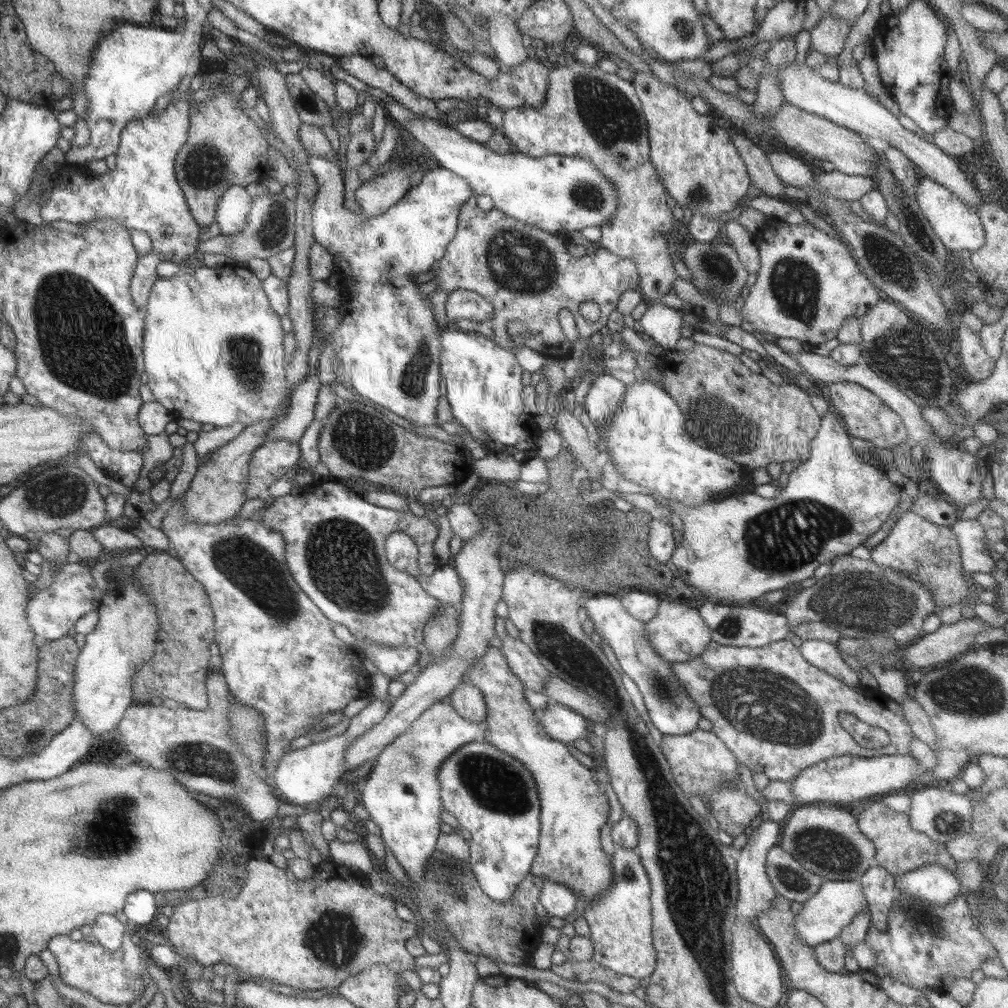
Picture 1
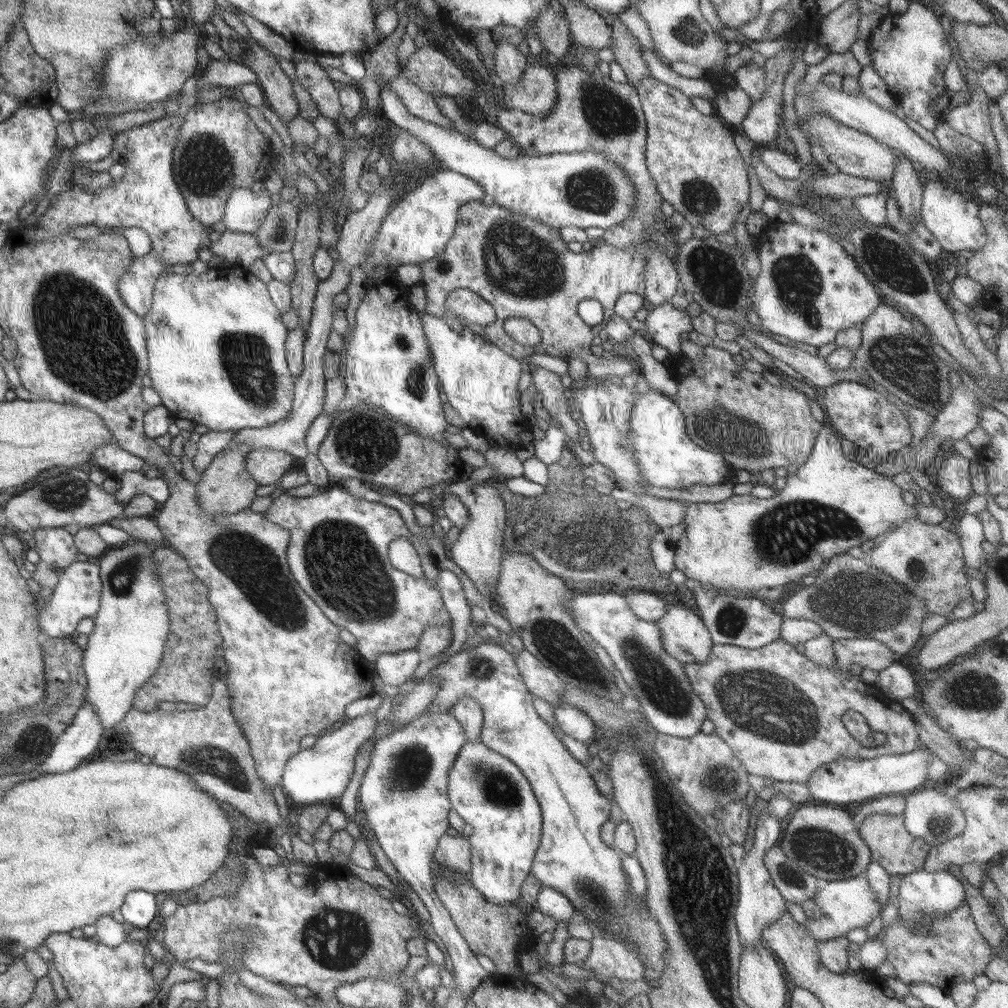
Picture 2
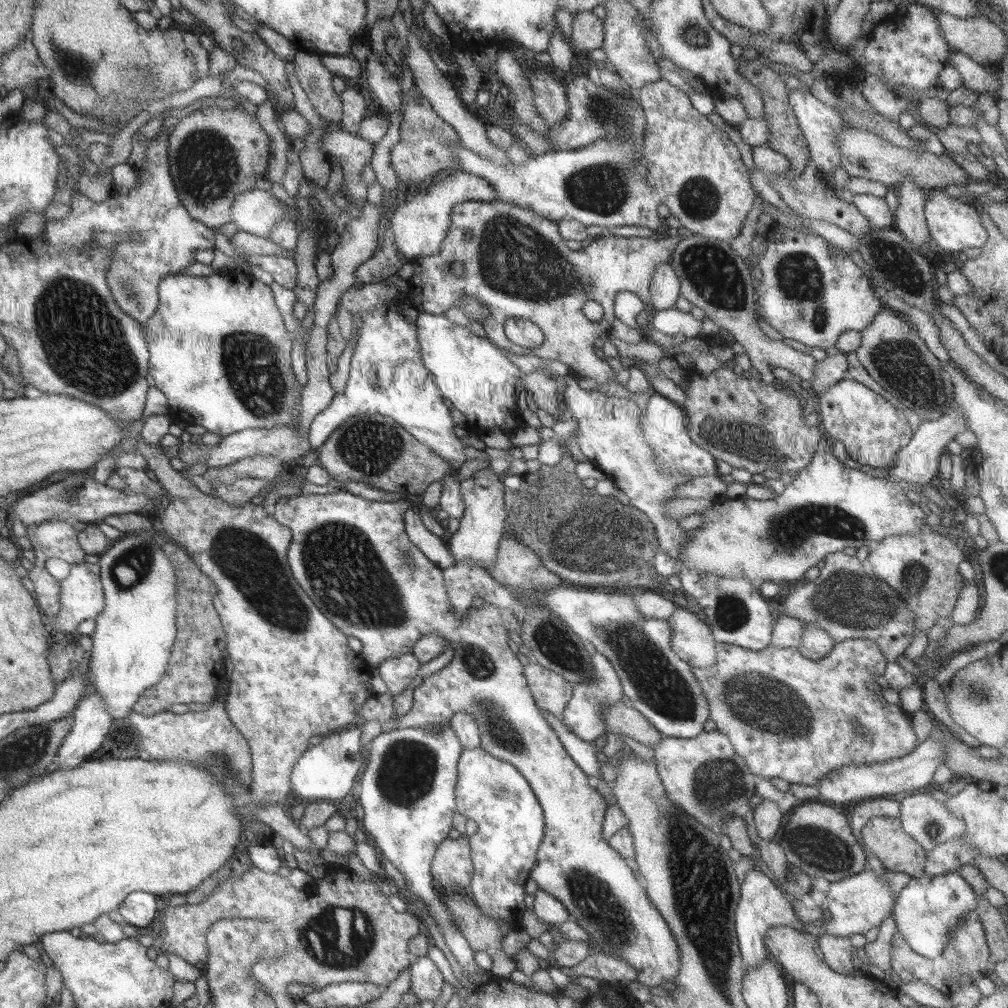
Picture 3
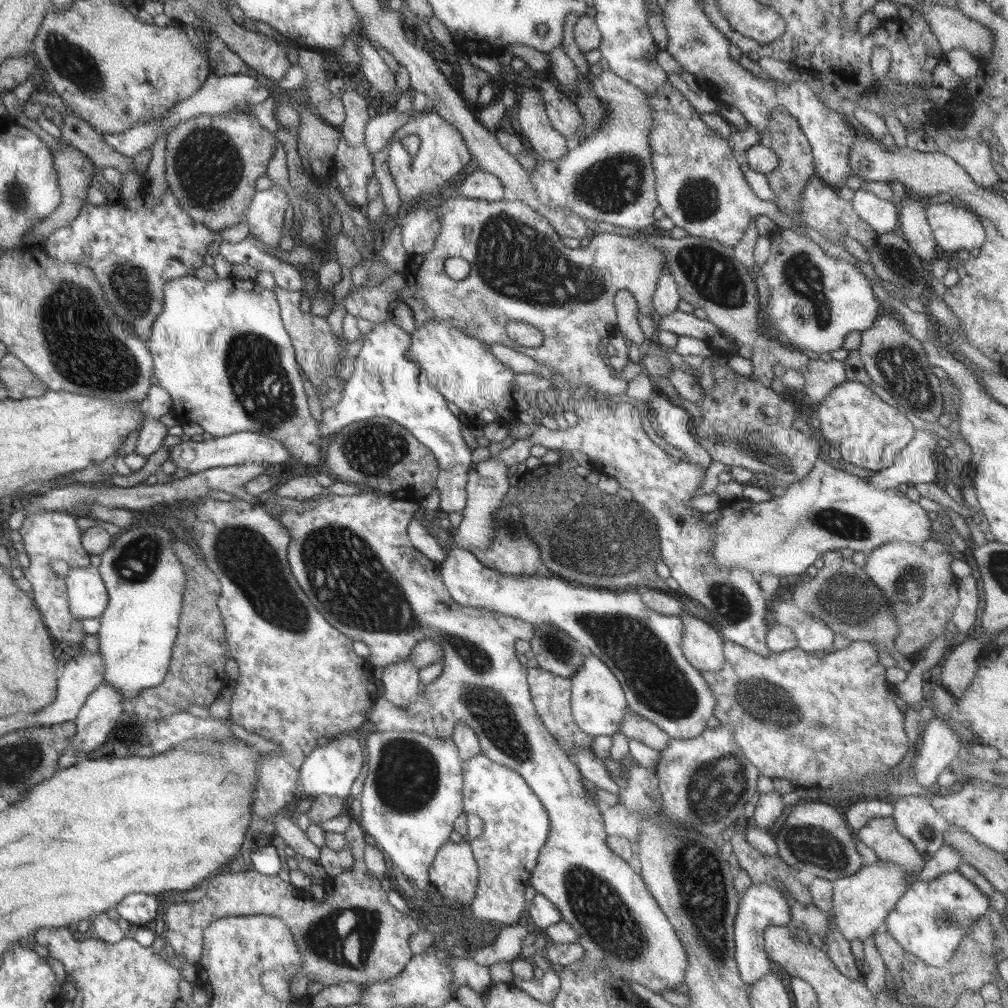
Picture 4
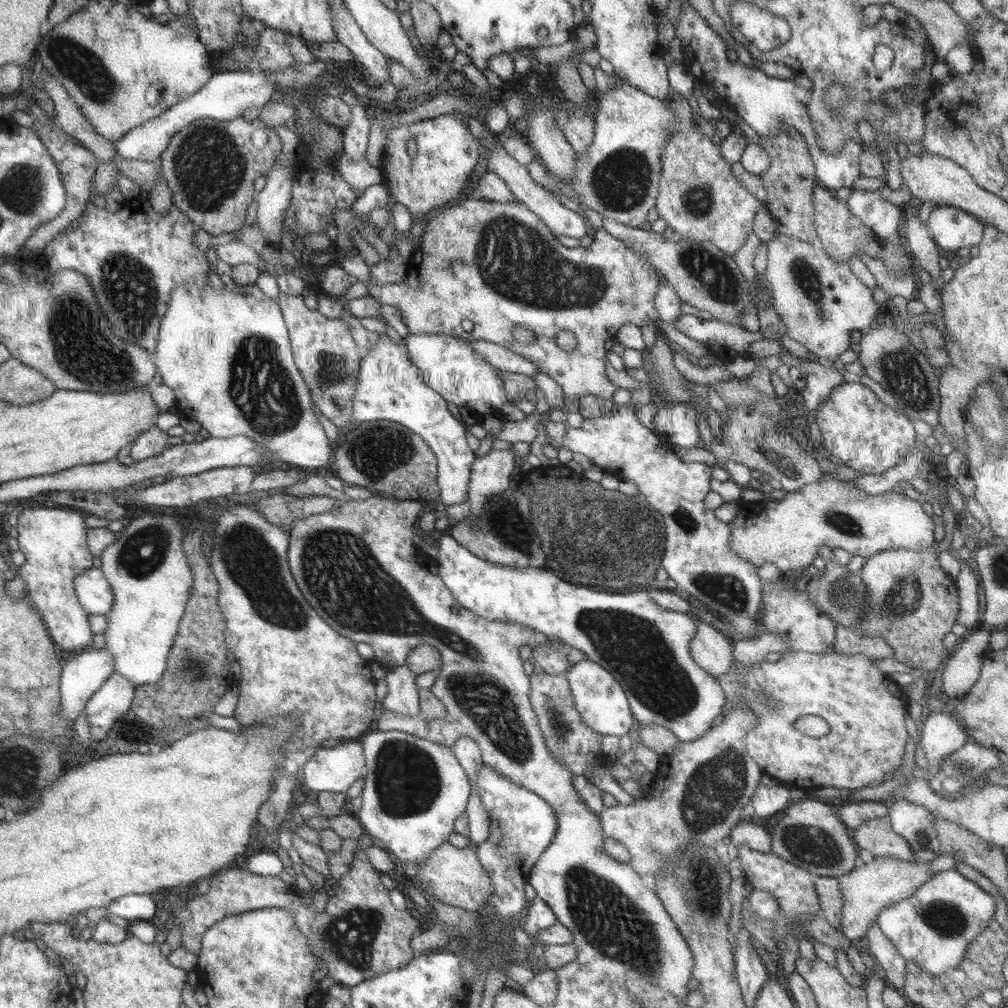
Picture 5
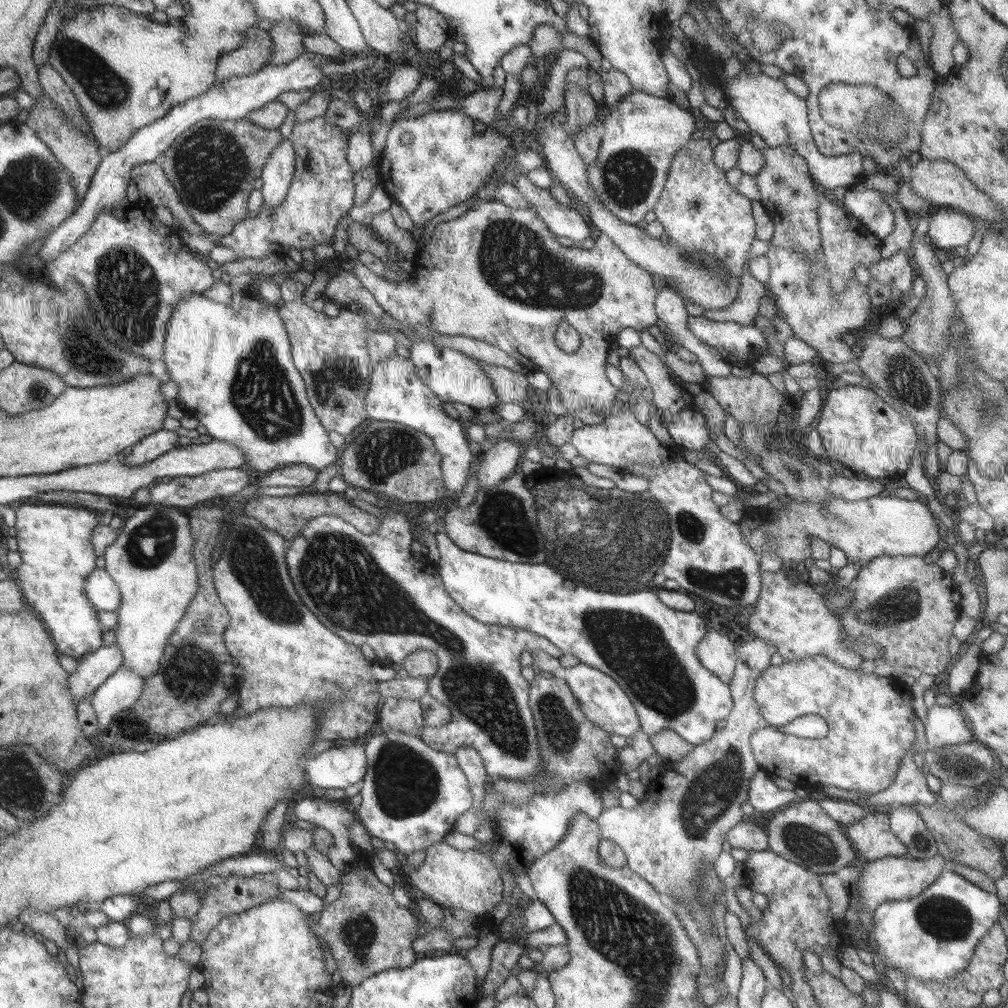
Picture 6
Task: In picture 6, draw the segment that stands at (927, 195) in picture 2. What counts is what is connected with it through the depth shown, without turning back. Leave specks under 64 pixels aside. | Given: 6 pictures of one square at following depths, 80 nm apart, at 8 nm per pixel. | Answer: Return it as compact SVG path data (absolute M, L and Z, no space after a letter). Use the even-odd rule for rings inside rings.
M938 207L929 215L927 235L939 249L966 246L974 236L972 216L950 208Z

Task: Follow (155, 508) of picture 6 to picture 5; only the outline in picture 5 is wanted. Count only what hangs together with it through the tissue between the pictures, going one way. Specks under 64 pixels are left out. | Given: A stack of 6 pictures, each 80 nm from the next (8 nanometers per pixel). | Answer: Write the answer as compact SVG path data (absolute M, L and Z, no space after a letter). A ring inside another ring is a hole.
M148 514L134 518L119 533L114 544L108 546L99 556L105 574L113 590L114 605L106 615L105 649L112 654L114 674L120 674L132 682L134 686L156 684L164 675L167 668L168 654L174 638L179 635L180 622L188 602L194 577L188 564L184 547L180 518L170 514Z

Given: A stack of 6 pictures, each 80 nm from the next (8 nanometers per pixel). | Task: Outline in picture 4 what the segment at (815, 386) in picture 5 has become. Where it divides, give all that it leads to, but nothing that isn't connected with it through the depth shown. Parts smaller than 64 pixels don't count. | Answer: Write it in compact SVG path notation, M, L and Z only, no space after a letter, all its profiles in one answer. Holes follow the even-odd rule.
M810 359L801 373L805 378L804 392L810 396L810 402L814 402L814 405L822 402L835 386L847 380L842 360Z

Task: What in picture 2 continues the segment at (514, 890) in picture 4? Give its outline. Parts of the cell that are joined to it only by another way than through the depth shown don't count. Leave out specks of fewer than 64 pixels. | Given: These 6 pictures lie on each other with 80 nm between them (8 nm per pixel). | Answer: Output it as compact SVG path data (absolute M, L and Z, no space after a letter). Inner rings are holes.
M481 741L465 742L449 770L447 793L453 809L473 828L471 843L472 886L486 901L506 906L520 901L521 886L530 874L542 834L538 799L522 771Z

